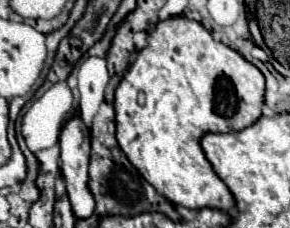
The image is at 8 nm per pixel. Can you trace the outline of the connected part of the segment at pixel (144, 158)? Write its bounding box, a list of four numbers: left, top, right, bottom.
[116,16,262,212]

